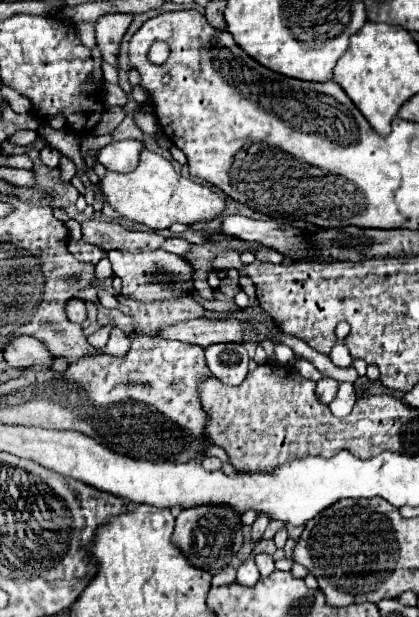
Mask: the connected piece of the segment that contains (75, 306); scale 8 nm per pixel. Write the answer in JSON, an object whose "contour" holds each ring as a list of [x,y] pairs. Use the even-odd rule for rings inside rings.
{"contour":[[[80,298],[70,300],[68,306],[66,306],[66,314],[68,314],[68,318],[72,322],[84,324],[84,320],[86,320],[86,304],[84,304],[84,300],[80,300]]]}

